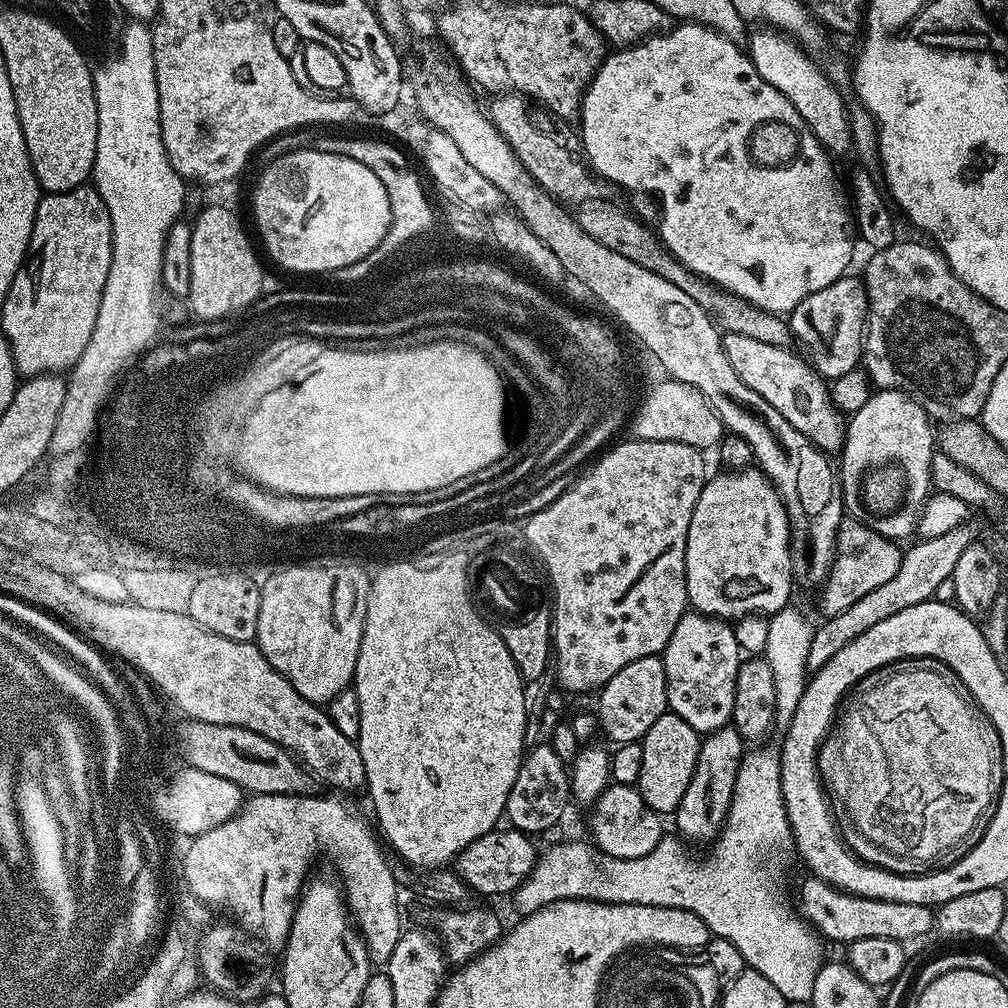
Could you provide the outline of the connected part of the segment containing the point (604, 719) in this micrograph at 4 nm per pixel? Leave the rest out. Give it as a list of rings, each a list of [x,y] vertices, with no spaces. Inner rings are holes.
[[[660,656],[638,658],[638,662],[630,662],[630,666],[622,666],[610,682],[599,689],[600,710],[598,717],[603,735],[613,740],[613,745],[635,744],[643,741],[646,730],[658,722],[658,718],[668,707],[668,687],[666,686],[666,670]]]

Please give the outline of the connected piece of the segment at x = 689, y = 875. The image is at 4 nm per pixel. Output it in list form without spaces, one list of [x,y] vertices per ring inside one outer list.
[[[765,743],[763,746],[756,746],[753,750],[745,751],[744,757],[742,758],[742,762],[740,763],[740,769],[738,770],[738,778],[736,779],[736,785],[734,786],[734,794],[732,795],[732,805],[730,806],[730,810],[728,811],[728,817],[724,819],[724,827],[720,829],[715,840],[711,841],[709,850],[705,856],[692,856],[692,852],[687,848],[689,845],[685,843],[683,839],[675,838],[676,840],[668,840],[669,838],[662,838],[658,842],[658,846],[654,846],[654,850],[650,850],[650,854],[646,854],[642,858],[614,858],[610,854],[606,854],[600,848],[597,848],[595,843],[587,842],[588,844],[583,844],[580,840],[575,840],[575,838],[569,839],[567,842],[562,844],[554,844],[548,847],[545,847],[543,851],[537,855],[536,864],[532,868],[532,872],[530,875],[526,877],[525,880],[522,881],[519,886],[517,886],[515,892],[511,893],[510,901],[512,900],[512,904],[514,907],[520,911],[519,915],[521,917],[529,916],[532,912],[537,912],[538,910],[542,910],[542,906],[546,906],[547,904],[553,904],[554,902],[558,902],[559,900],[596,900],[600,904],[637,904],[638,906],[670,906],[671,908],[681,908],[682,910],[690,910],[694,914],[698,914],[698,918],[702,918],[702,922],[706,922],[706,926],[712,931],[713,937],[719,938],[721,940],[727,940],[729,944],[732,944],[737,948],[739,954],[744,959],[745,965],[747,967],[754,969],[758,974],[762,974],[762,978],[766,982],[770,982],[770,986],[774,986],[774,990],[778,990],[778,994],[782,994],[784,996],[785,1001],[791,1002],[793,1000],[803,1000],[805,1002],[811,1001],[812,995],[814,994],[814,978],[818,978],[818,970],[822,965],[826,963],[826,956],[824,956],[824,944],[825,941],[822,939],[819,932],[816,931],[815,928],[812,927],[811,924],[808,923],[807,919],[799,911],[796,912],[792,909],[792,904],[788,901],[788,896],[784,893],[784,872],[783,868],[787,866],[788,863],[791,862],[792,856],[794,860],[794,853],[796,852],[796,839],[792,837],[792,824],[788,821],[788,807],[784,805],[784,795],[782,794],[782,782],[780,781],[780,749],[774,743],[768,744]]]

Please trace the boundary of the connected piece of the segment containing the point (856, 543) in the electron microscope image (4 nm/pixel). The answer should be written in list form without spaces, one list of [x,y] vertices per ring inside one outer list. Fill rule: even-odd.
[[[845,519],[836,531],[836,542],[834,545],[834,557],[836,561],[832,569],[827,569],[826,579],[822,585],[824,593],[820,596],[820,608],[825,617],[842,614],[858,598],[870,594],[882,582],[890,582],[894,574],[898,574],[900,557],[902,555],[901,545],[894,540],[887,540],[882,534],[867,528],[860,520]]]

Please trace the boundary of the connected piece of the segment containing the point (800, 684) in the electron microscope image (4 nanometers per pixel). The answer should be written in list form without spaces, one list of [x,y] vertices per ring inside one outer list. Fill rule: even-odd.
[[[795,606],[783,608],[781,612],[771,613],[768,620],[764,659],[770,662],[770,671],[774,674],[774,690],[776,691],[775,727],[787,730],[794,718],[794,710],[798,710],[798,702],[802,702],[804,687],[810,679],[808,659],[810,658],[810,642],[814,624],[811,624]]]

